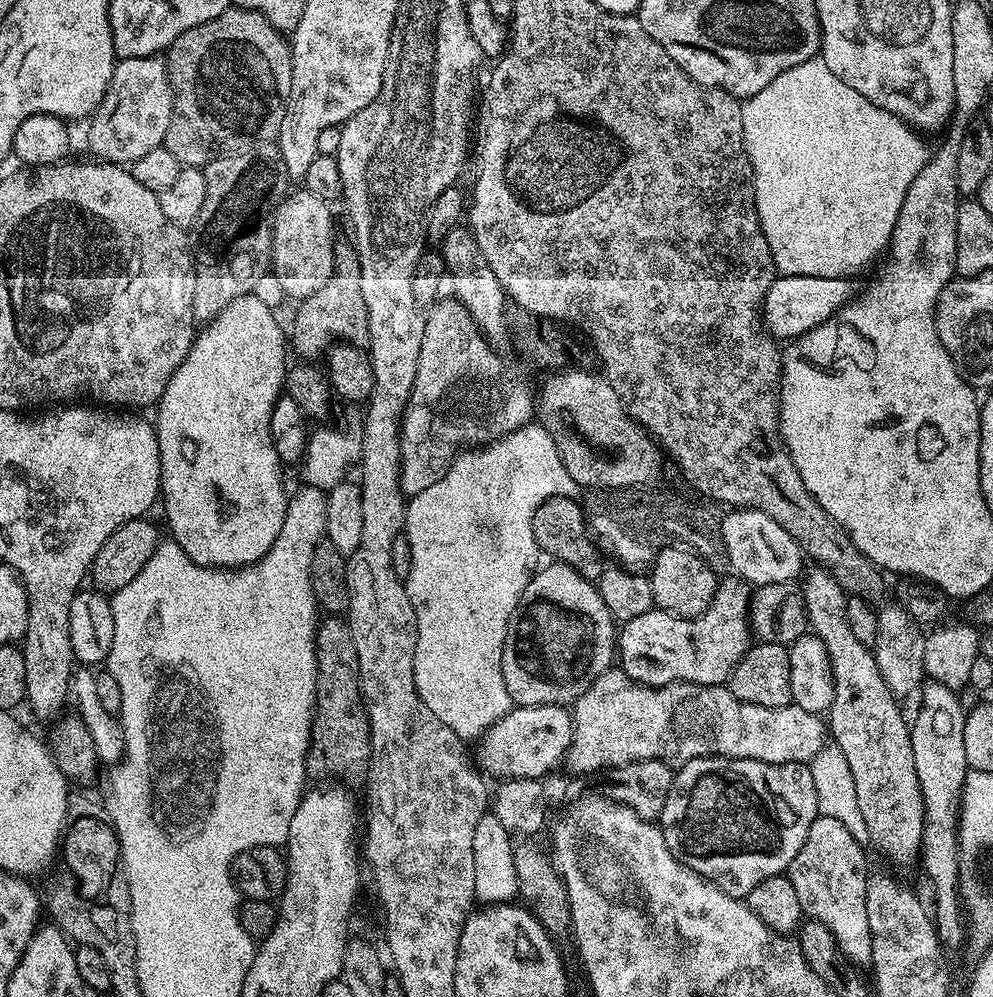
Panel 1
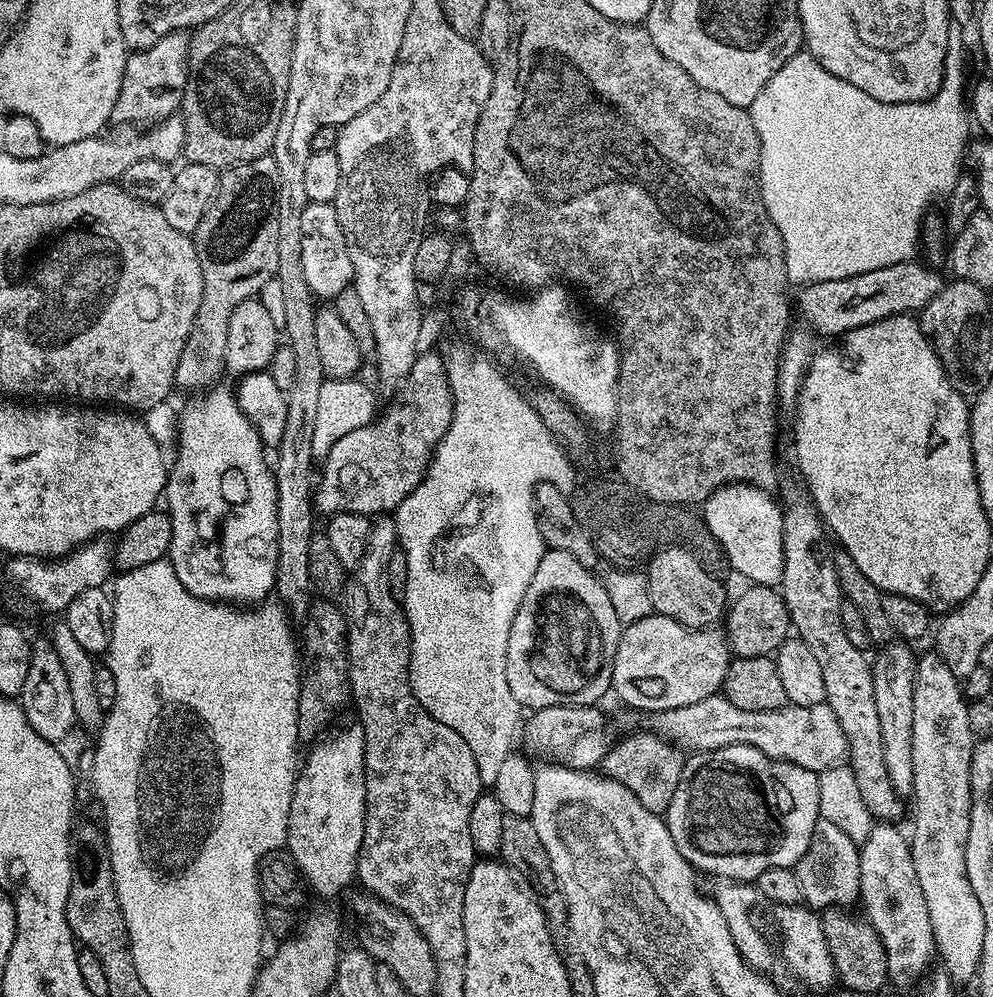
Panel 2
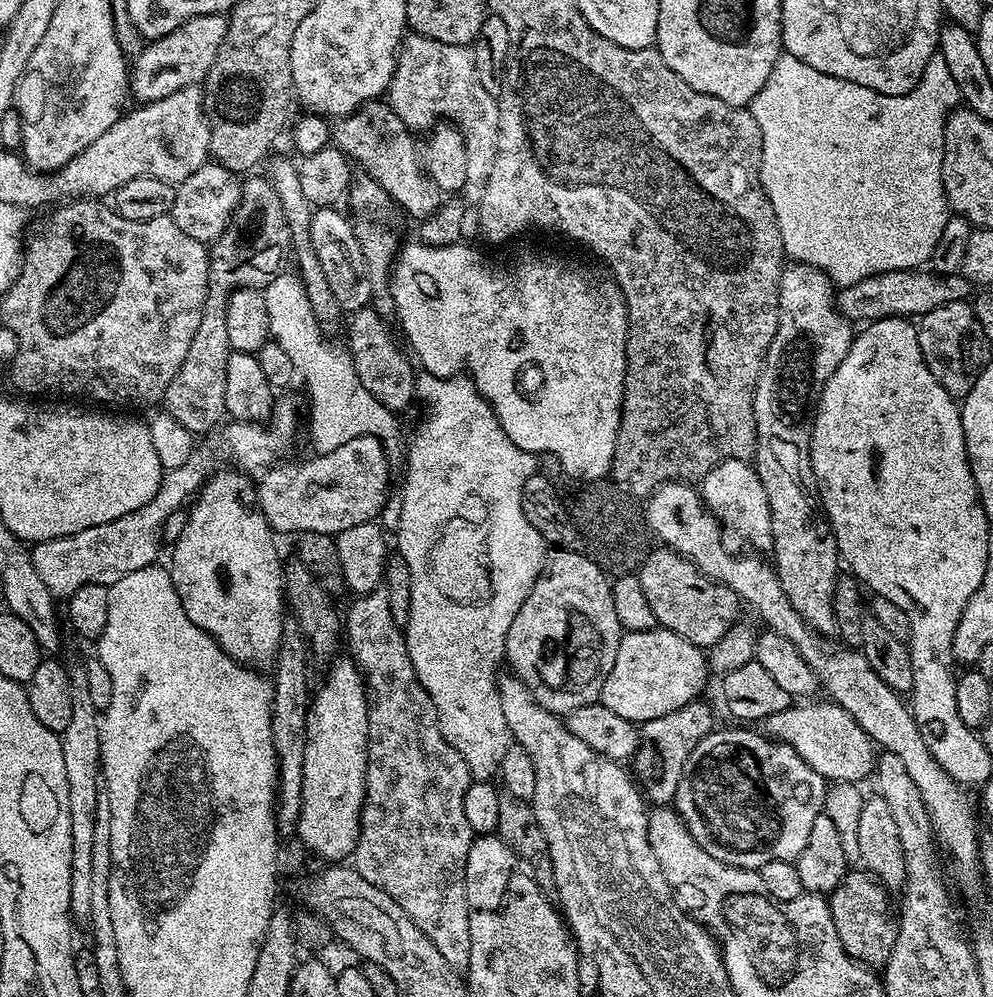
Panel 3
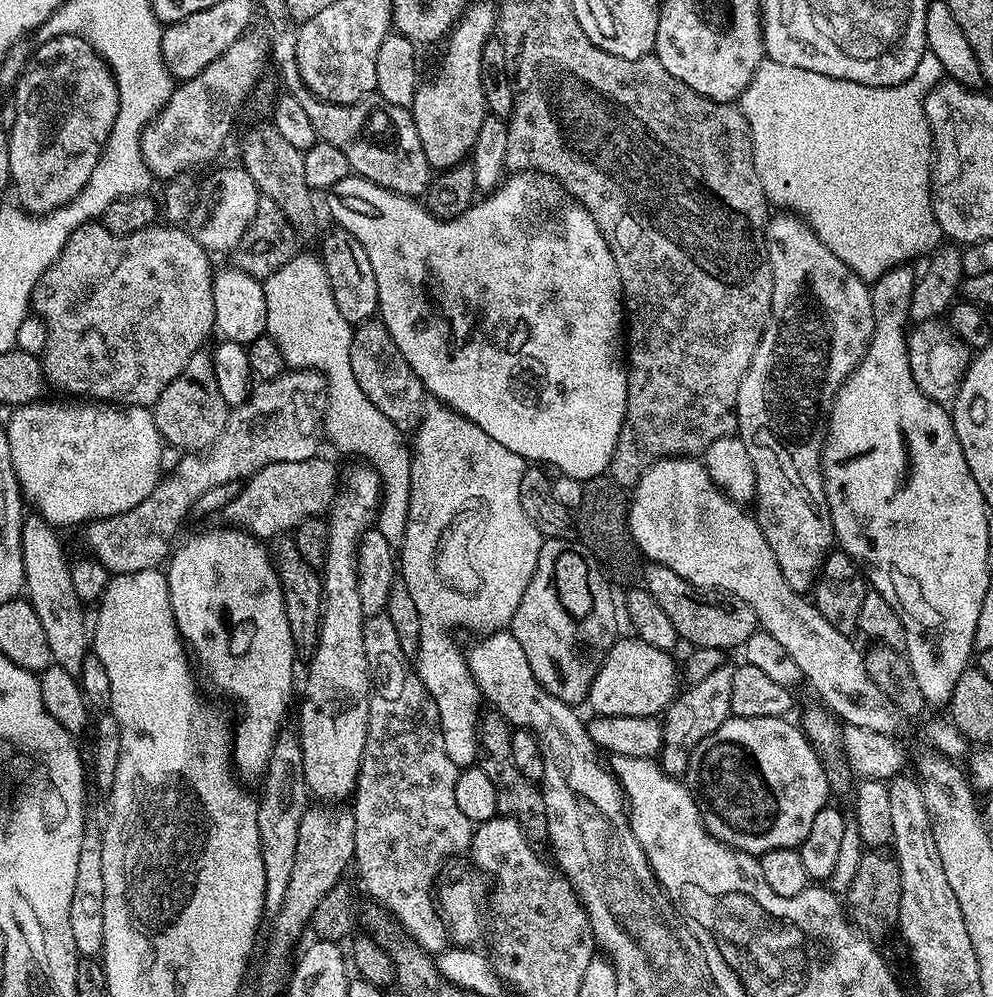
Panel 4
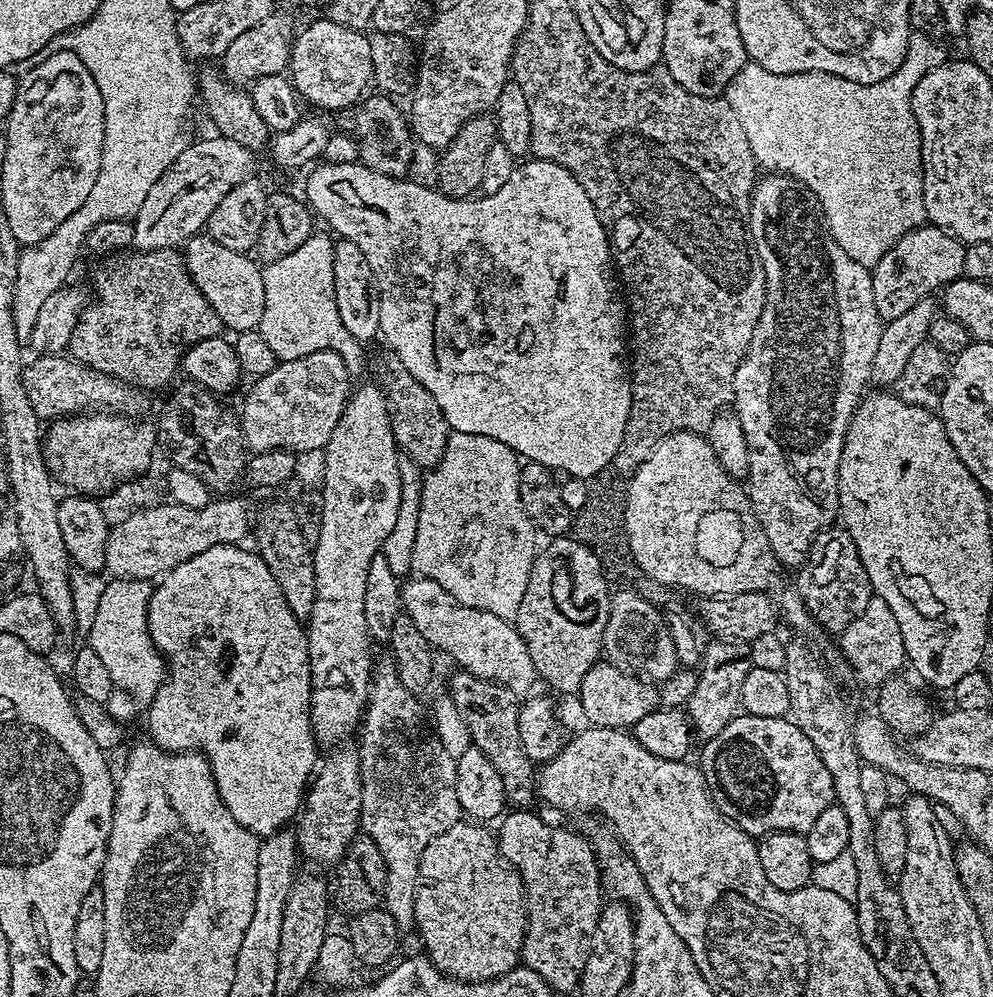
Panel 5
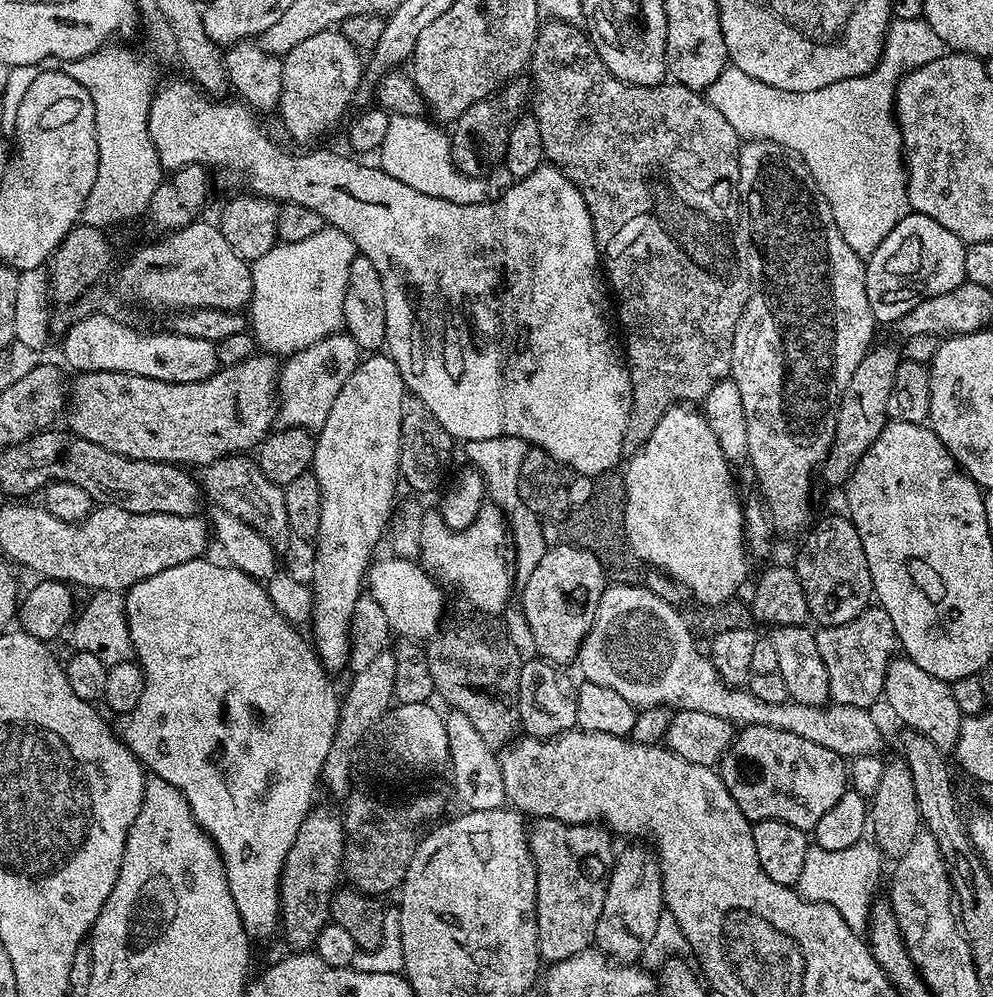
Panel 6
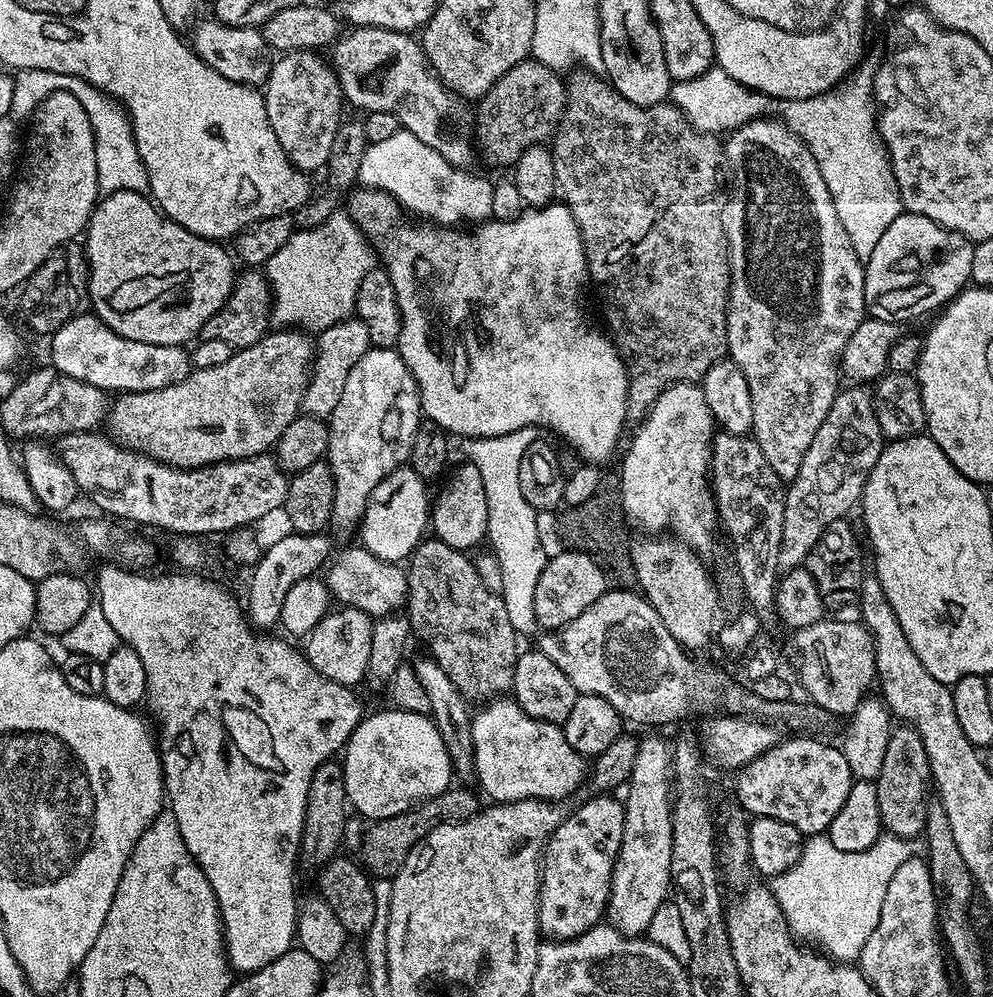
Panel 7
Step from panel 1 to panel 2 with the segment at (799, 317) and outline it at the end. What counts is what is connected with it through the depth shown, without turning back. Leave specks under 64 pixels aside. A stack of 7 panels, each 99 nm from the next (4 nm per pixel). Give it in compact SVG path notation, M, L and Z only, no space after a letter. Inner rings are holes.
M915 259L905 264L886 266L882 270L870 270L870 274L854 274L854 278L842 278L834 282L818 282L799 289L800 297L795 297L794 308L800 311L807 327L819 337L839 338L845 332L870 326L891 316L919 313L938 294L946 283L932 268L916 264Z

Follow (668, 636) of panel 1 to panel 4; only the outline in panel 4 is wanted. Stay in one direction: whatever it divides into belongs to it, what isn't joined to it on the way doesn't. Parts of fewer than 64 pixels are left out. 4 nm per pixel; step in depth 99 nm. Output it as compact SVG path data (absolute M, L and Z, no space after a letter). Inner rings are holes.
M637 638L617 639L590 686L587 707L592 707L591 711L598 716L659 717L676 699L682 684L678 664L672 657L671 651L656 649Z

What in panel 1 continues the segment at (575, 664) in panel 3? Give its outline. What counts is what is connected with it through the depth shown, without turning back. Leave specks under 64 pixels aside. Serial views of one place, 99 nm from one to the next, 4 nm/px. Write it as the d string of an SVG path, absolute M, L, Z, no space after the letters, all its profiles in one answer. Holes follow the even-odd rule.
M548 562L544 569L537 571L532 579L528 581L526 590L522 594L522 598L518 602L518 606L514 610L514 614L508 623L506 630L506 638L502 646L502 678L506 678L506 690L510 694L513 705L516 706L542 706L543 704L562 704L571 705L578 699L587 688L592 687L592 683L613 667L614 661L618 656L618 624L613 619L611 610L607 608L606 602L600 596L597 585L591 580L582 578L582 574L578 574L578 570L574 570L570 566L559 562Z

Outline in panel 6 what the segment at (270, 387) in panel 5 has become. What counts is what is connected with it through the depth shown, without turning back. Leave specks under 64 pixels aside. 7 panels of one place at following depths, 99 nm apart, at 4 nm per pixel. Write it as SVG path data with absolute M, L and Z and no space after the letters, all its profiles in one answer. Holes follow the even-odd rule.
M344 330L314 342L314 346L306 346L306 350L293 352L283 361L280 369L279 423L285 428L320 429L326 422L326 417L330 415L330 410L334 406L334 398L338 398L338 390L346 386L346 378L354 374L356 365L361 359L361 348Z

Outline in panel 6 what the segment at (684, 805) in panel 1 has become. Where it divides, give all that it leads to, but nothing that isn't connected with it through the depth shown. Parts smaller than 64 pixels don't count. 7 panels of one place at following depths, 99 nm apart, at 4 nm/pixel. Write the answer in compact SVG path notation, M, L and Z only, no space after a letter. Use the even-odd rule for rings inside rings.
M749 724L735 733L731 746L720 759L718 771L726 790L747 820L781 820L805 830L815 829L818 818L842 798L850 784L845 757L834 750L826 750L826 746L818 746L818 742L810 742L810 738L761 724Z

